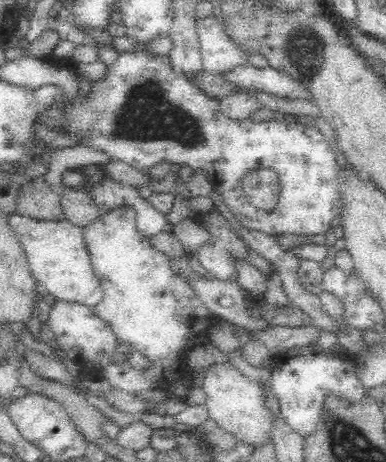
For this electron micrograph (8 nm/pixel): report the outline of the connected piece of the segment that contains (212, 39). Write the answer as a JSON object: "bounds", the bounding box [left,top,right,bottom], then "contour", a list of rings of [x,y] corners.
{"bounds":[197,16,248,74],"contour":[[[214,16],[199,18],[197,39],[202,69],[208,72],[217,74],[226,67],[248,63],[246,55],[228,38]]]}

